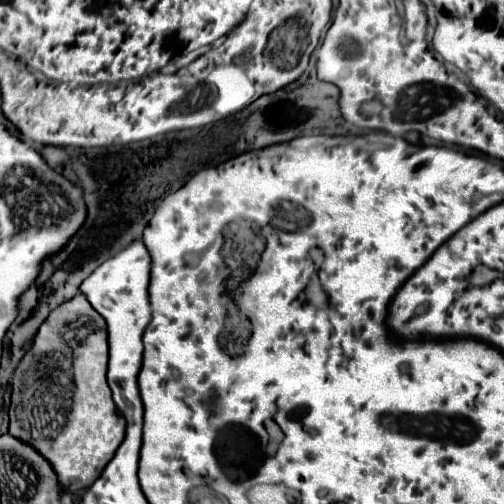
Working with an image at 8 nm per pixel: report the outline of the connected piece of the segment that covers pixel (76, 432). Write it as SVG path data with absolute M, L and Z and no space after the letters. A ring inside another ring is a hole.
M77 293L71 301L59 305L47 321L39 327L31 349L21 359L13 373L13 393L9 405L9 435L23 443L31 443L51 467L55 467L59 485L73 495L87 489L113 459L117 447L125 437L125 419L119 417L107 385L107 331L103 317Z

